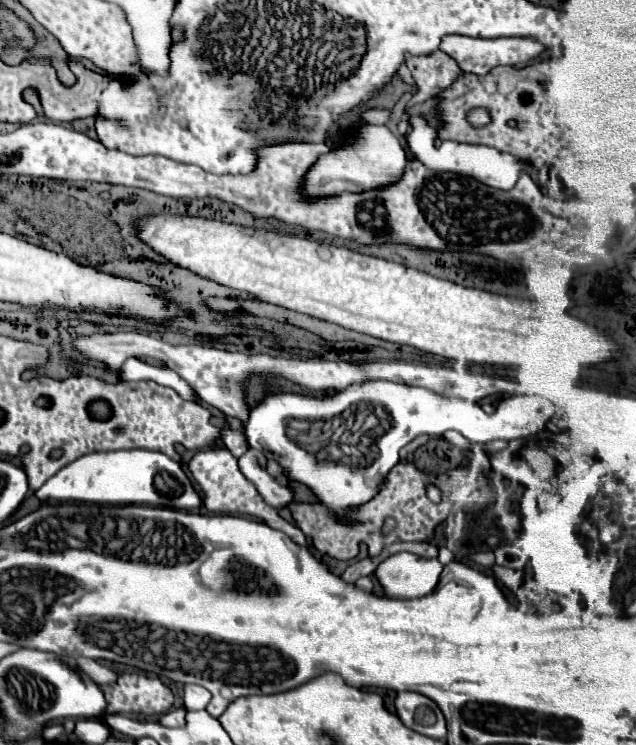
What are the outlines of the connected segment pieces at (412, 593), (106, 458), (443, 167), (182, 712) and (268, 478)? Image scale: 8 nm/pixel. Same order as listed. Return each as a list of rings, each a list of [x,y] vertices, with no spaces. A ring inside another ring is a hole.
[[[400,551],[376,567],[376,577],[386,595],[396,599],[414,599],[434,591],[442,569],[444,565],[438,559]]]
[[[148,449],[90,453],[60,469],[60,475],[50,477],[36,491],[36,497],[42,503],[50,503],[50,501],[82,501],[82,503],[100,503],[100,505],[146,503],[146,505],[186,509],[186,511],[198,509],[202,505],[202,499],[192,487],[190,479],[182,471],[182,467],[168,467],[166,459],[168,455],[148,451]]]
[[[410,115],[410,133],[406,135],[406,143],[408,149],[414,153],[416,159],[420,159],[426,167],[434,169],[434,171],[450,171],[450,173],[458,173],[458,175],[472,175],[474,179],[496,187],[496,189],[512,189],[516,185],[516,181],[520,179],[522,173],[532,175],[534,167],[526,161],[520,161],[518,157],[510,155],[510,153],[502,153],[494,147],[486,147],[486,145],[468,145],[468,143],[460,143],[452,140],[440,139],[438,129],[434,125],[428,125],[428,121],[420,115]]]
[[[184,706],[163,714],[160,717],[160,725],[166,725],[166,727],[184,727],[184,717],[186,717],[187,710]]]
[[[248,449],[238,459],[238,467],[243,475],[254,483],[258,492],[268,504],[277,508],[286,507],[292,500],[293,494],[287,486],[282,486],[268,471],[266,471],[266,457],[258,449]]]

